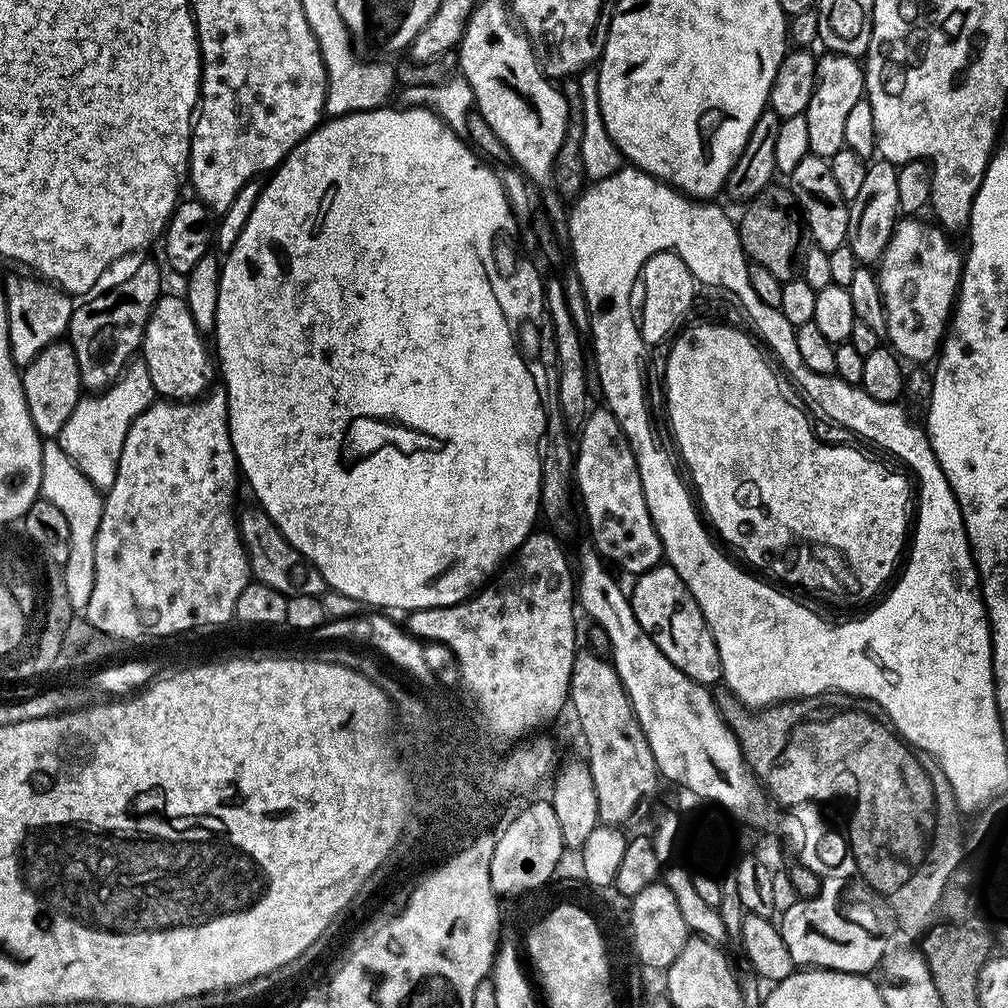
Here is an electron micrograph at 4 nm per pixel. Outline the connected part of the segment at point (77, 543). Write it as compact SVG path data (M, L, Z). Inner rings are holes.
M45 439L43 445L40 496L54 502L54 506L66 514L66 523L70 526L70 558L63 565L62 571L70 606L74 610L82 610L90 602L90 590L94 590L94 542L102 522L104 496L101 489L94 487L86 474L74 466L66 450L62 450L59 439Z

